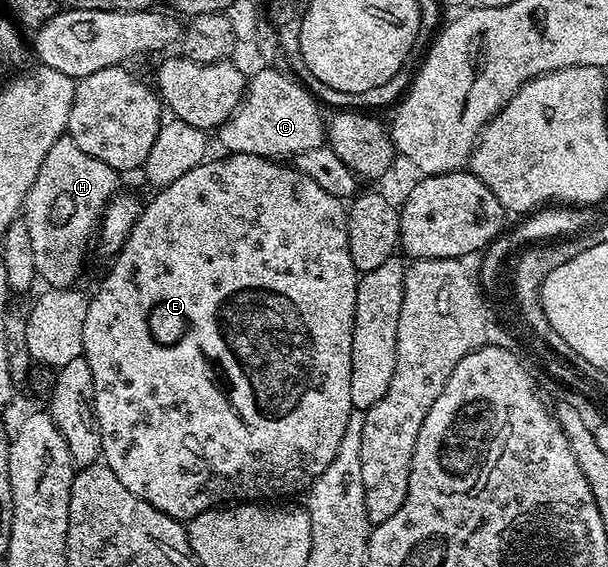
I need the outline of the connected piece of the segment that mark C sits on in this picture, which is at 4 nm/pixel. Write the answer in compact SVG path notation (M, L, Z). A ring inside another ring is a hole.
M264 65L247 80L240 108L218 128L220 143L225 152L233 155L267 155L274 160L325 146L326 115L320 112L319 106L317 96L300 79L287 70L275 71L272 65Z

